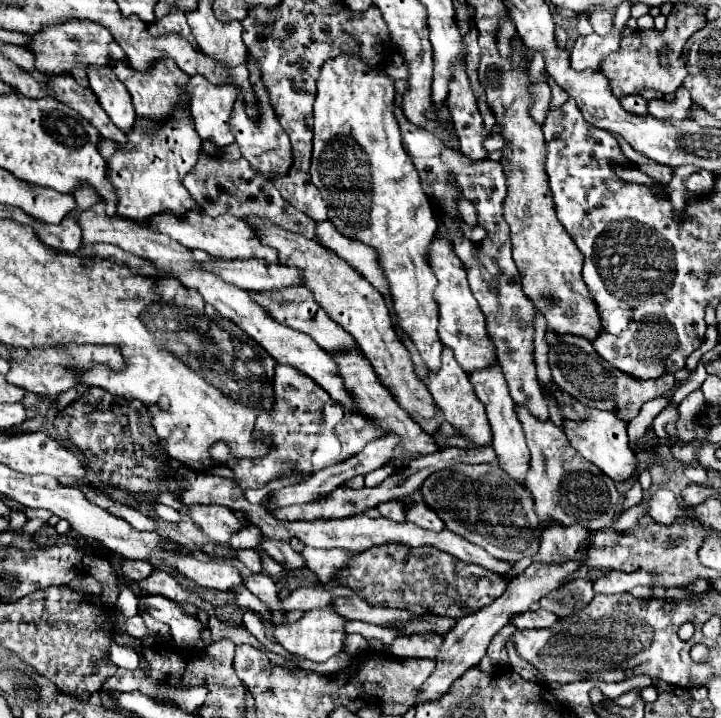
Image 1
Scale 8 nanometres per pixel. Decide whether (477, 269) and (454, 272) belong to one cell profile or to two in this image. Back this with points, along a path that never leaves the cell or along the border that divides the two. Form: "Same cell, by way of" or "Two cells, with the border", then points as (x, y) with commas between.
Two cells, with the border (438, 234), (452, 241), (454, 252), (464, 263), (472, 294), (476, 297), (484, 313), (487, 331), (495, 347)

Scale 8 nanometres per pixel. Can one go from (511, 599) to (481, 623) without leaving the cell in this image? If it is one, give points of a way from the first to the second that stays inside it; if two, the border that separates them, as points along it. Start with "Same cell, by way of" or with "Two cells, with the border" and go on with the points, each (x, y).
Same cell, by way of (495, 610)

